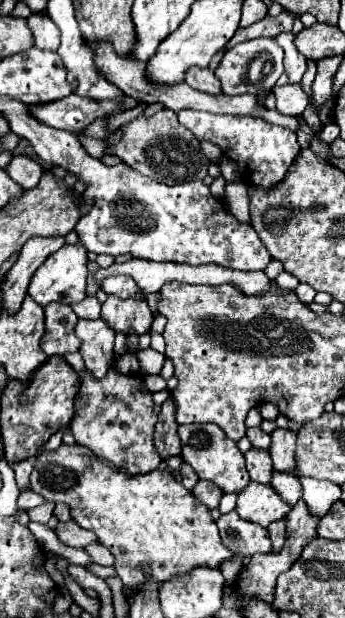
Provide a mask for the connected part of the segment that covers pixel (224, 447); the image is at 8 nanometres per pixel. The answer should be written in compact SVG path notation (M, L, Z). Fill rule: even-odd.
M185 424L179 426L183 460L195 470L201 480L217 484L225 492L239 494L249 484L249 474L245 470L245 456L233 440L227 440L225 432L215 424Z

